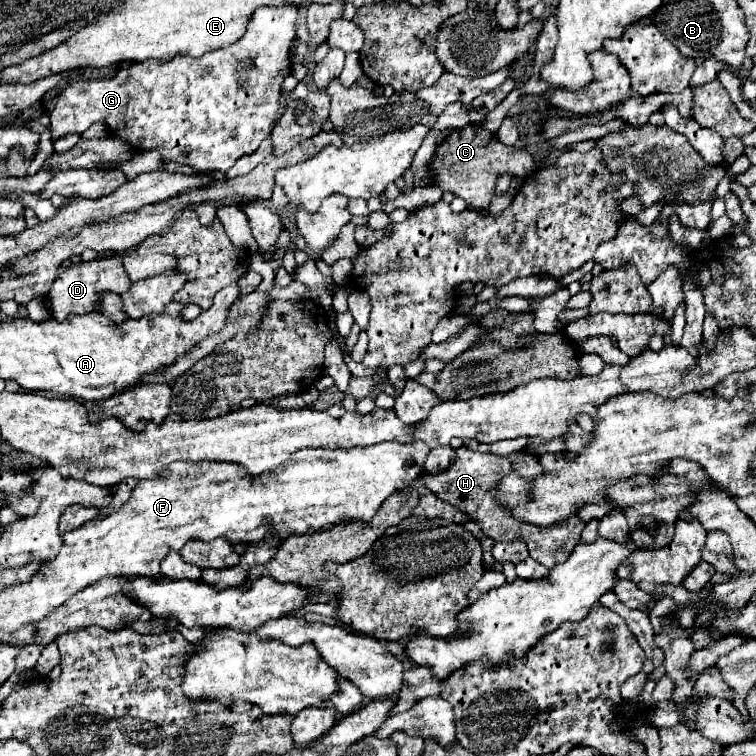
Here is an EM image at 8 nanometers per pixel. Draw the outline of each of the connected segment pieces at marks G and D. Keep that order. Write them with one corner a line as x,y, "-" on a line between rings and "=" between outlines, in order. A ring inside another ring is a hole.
297,6
257,8
247,22
247,32
229,48
213,50
205,56
175,56
171,62
141,62
121,68
107,80
79,80
71,84
51,112
51,138
83,134
95,122
103,122
111,136
129,142
135,150
157,150
163,160
181,162
197,172
225,174
239,156
251,154
269,138
281,108
281,84
289,74
289,46
295,38
=
113,254
105,258
97,258
91,262
79,262
79,264
69,264
59,270
47,300
51,304
51,316
57,318
57,322
63,322
69,314
89,314
89,312
99,312
101,308
101,296
105,292
113,294
123,294
133,286
129,274
125,272
123,266
123,256

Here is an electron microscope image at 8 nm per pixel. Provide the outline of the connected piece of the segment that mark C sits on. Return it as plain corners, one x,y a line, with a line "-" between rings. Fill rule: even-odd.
467,124
463,128
449,130
429,164
431,186
461,196
471,210
487,210
491,198
495,196
495,184
499,176
529,176
535,168
535,160
529,152
503,144
483,124

